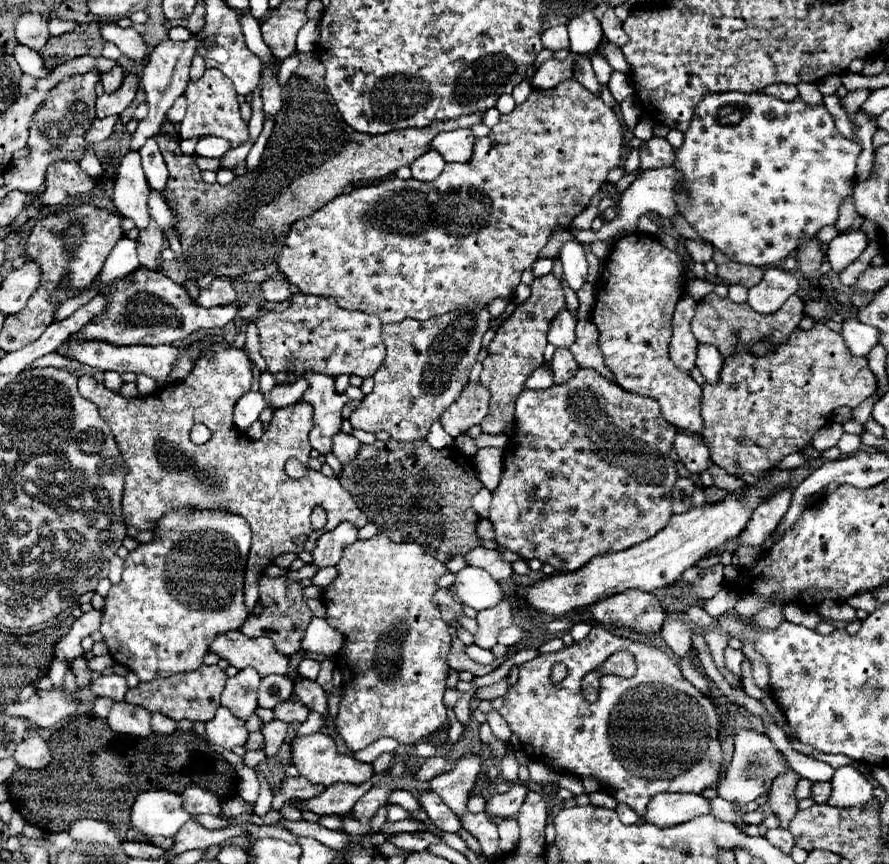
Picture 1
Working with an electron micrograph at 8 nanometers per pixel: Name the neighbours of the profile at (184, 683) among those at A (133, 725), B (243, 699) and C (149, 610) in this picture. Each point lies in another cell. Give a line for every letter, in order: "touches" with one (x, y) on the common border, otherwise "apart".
A: touches (137, 705)
B: touches (221, 692)
C: touches (172, 675)

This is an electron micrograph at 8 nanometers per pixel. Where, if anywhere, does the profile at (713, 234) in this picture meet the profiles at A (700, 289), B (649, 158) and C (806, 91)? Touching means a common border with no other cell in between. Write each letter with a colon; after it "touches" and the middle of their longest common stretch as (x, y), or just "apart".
A: apart
B: touches (674, 157)
C: touches (808, 103)

